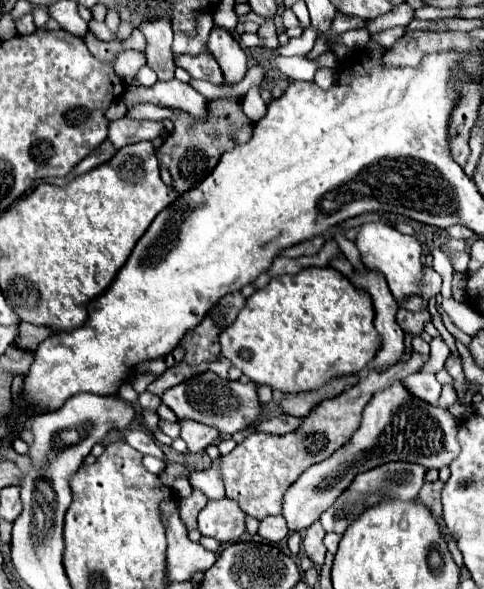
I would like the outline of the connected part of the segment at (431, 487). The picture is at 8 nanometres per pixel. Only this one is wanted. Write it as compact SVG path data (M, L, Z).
M436 480L436 482L424 482L422 490L416 496L416 500L420 504L424 504L434 518L442 516L442 504L440 504L440 492L442 492L442 488L444 488L444 482L440 482L440 480Z

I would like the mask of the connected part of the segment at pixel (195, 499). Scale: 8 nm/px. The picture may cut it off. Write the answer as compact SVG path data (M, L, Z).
M194 488L186 500L180 500L180 514L188 530L196 530L196 514L206 506L206 502L208 498L198 488Z

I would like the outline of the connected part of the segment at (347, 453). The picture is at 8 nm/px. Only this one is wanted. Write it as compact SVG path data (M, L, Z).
M394 382L388 390L374 394L374 398L368 402L356 434L336 454L332 454L332 458L310 466L288 488L288 492L284 494L282 512L288 528L292 532L306 530L320 518L324 510L328 510L336 502L336 498L344 492L344 488L350 486L356 474L372 470L384 462L408 460L436 470L448 466L460 454L460 446L456 440L458 428L460 420L456 420L454 424L454 416L448 410L440 410L438 406L428 406L426 402L412 398L412 394L408 394L408 390L400 382Z

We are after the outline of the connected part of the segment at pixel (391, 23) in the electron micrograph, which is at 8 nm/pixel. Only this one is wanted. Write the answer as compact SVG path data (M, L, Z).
M404 2L404 4L396 6L396 10L390 10L388 14L370 20L366 24L366 30L370 34L378 34L378 32L388 30L388 28L394 28L394 26L406 26L412 20L412 14L414 14L414 10Z

